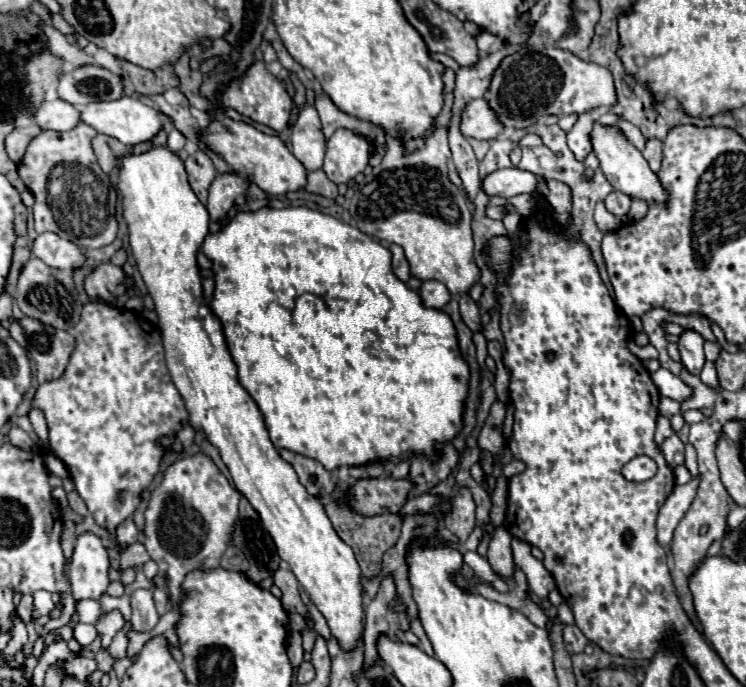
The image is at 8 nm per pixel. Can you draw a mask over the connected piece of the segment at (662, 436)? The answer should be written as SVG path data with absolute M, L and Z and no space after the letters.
M660 416L660 418L658 418L658 428L656 428L656 436L654 436L656 444L658 444L658 446L662 446L662 442L664 442L666 438L672 436L674 433L675 432L671 427L669 419L666 418L666 416Z

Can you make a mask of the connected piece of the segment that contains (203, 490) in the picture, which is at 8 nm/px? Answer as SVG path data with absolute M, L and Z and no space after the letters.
M182 454L176 464L164 472L164 480L152 490L146 510L144 546L150 558L168 576L170 598L180 600L180 584L192 568L216 568L226 550L228 532L238 516L240 492L230 486L226 476L204 456Z

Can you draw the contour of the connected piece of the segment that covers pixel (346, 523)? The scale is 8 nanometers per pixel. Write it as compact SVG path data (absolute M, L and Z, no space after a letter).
M342 482L338 484L332 494L326 498L326 514L336 530L336 534L354 550L360 570L362 570L362 578L370 580L374 576L378 576L380 568L382 568L382 556L384 552L396 544L400 530L402 530L402 518L400 514L378 514L378 516L362 516L360 512L356 512L350 504L348 504L348 496L350 496L350 488L352 482Z

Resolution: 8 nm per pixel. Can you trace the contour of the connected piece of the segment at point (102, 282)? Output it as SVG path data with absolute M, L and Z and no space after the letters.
M102 262L84 278L84 290L90 298L116 298L126 290L126 274L112 262Z

